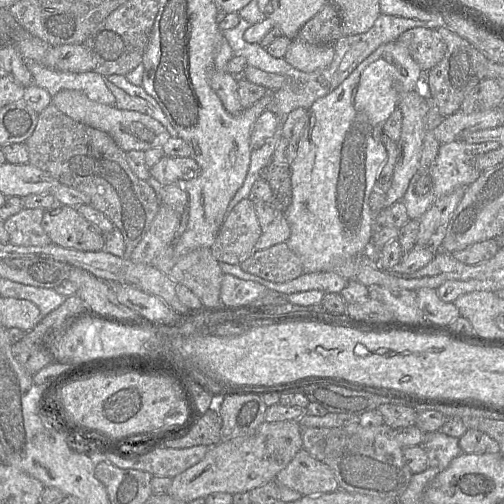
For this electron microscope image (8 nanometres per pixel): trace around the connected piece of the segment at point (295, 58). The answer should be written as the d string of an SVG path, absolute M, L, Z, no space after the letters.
M294 38L287 48L284 59L300 71L313 72L327 67L333 57L332 44L314 45Z

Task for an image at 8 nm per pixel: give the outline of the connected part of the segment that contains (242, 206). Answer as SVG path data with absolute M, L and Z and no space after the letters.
M242 199L225 217L211 253L219 262L240 265L255 252L261 233L252 199Z

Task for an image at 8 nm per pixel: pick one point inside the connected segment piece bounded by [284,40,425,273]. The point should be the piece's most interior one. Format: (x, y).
(340, 152)

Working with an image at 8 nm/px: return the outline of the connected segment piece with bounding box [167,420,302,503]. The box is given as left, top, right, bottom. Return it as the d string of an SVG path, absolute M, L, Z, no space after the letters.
M297 420L266 422L252 434L222 440L209 447L204 458L184 472L172 478L167 494L186 503L209 494L222 492L236 494L249 492L270 481L284 469L302 449L302 428Z

